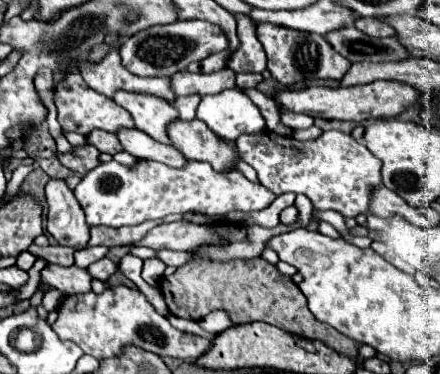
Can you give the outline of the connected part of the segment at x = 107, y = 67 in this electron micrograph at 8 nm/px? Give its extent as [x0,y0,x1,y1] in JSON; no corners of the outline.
[80,49,174,101]

